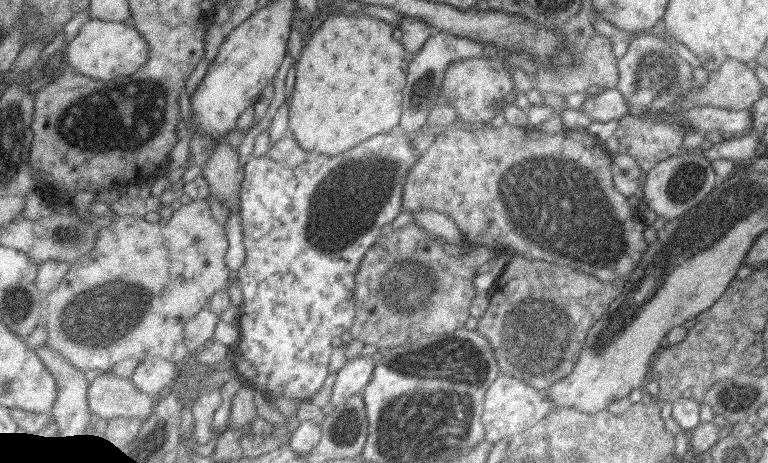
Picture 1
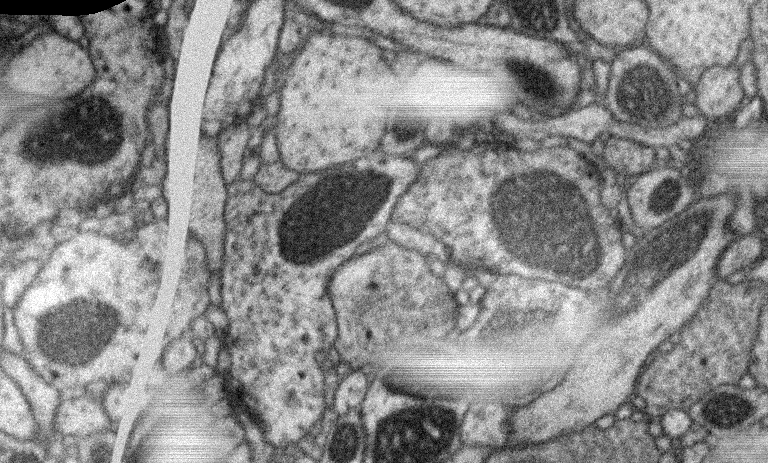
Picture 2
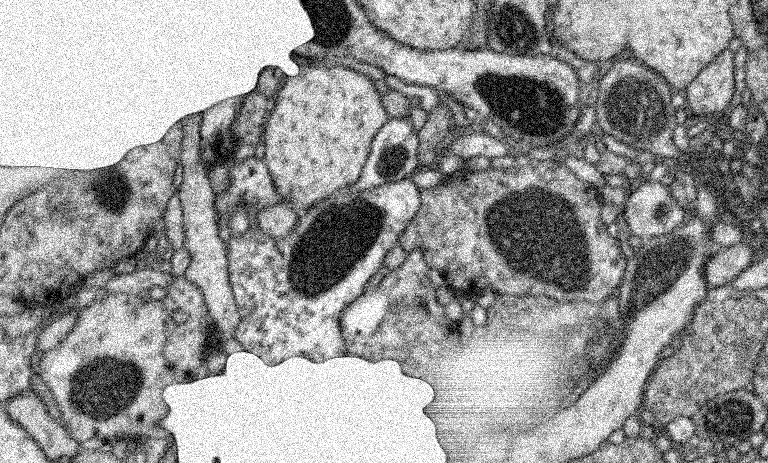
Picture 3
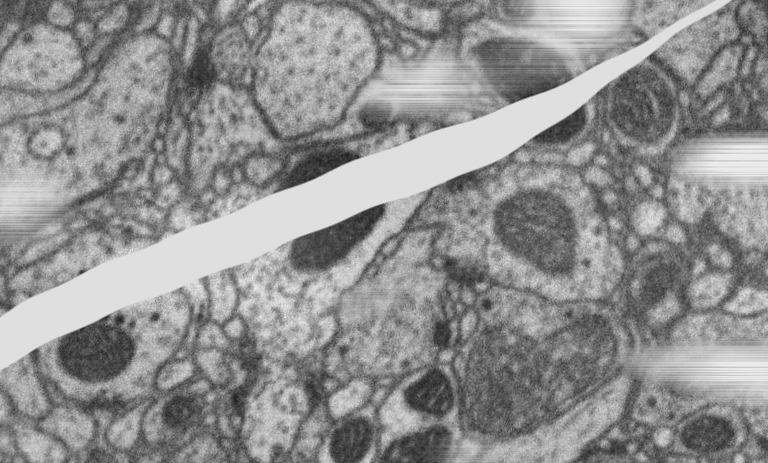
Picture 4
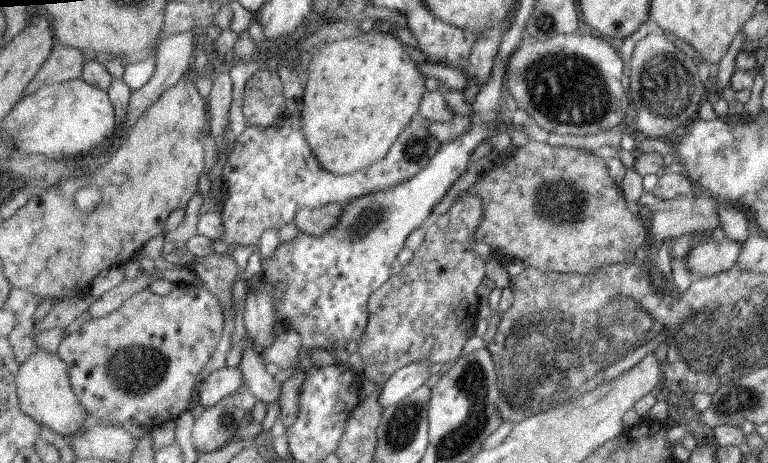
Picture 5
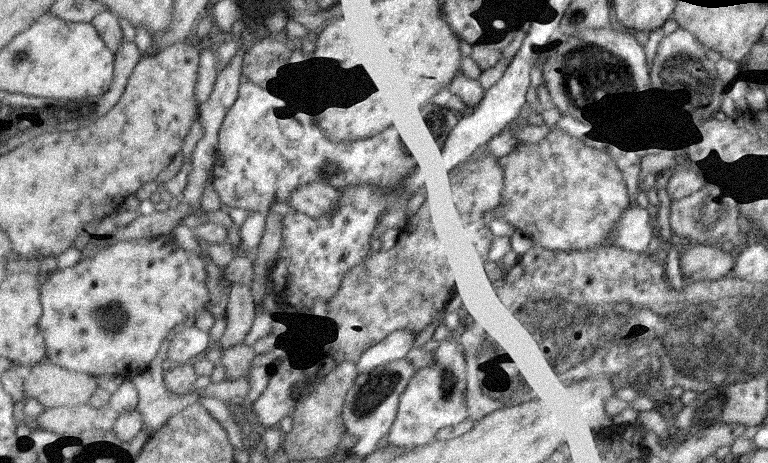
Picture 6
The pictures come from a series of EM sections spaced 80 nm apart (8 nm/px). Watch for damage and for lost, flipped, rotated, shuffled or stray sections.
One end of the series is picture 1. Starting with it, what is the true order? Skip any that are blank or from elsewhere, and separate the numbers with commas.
1, 2, 3, 4, 5, 6

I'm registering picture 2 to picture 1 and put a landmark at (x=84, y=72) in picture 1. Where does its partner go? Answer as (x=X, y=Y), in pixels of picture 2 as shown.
(x=40, y=90)

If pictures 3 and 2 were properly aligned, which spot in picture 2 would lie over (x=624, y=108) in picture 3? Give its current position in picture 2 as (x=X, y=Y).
(x=636, y=96)

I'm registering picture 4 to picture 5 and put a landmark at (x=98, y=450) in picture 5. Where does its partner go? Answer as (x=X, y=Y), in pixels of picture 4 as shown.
(x=50, y=427)

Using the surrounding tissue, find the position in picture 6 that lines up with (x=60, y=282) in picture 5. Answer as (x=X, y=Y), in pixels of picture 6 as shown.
(x=47, y=221)

